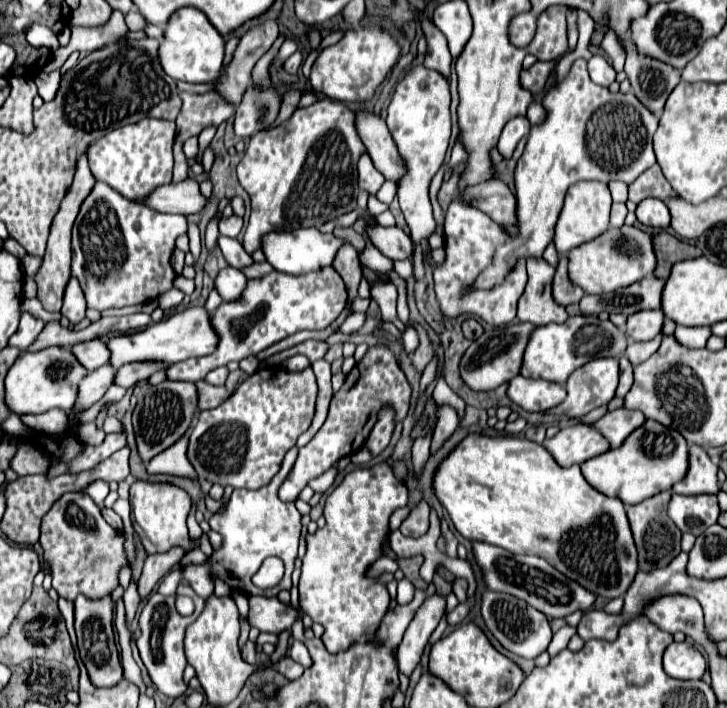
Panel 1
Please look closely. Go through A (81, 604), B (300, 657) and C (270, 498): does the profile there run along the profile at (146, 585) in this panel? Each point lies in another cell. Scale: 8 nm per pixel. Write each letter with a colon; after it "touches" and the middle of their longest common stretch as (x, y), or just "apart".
A: apart
B: apart
C: touches (165, 575)

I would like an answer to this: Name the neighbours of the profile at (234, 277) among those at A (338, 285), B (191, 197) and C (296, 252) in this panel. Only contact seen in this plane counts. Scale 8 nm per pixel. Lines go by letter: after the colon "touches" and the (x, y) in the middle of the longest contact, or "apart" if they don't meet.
A: touches (239, 295)
B: apart
C: apart

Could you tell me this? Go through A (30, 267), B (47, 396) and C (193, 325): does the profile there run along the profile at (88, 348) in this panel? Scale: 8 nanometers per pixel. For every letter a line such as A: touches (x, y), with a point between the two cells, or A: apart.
A: apart
B: touches (78, 360)
C: touches (108, 349)

